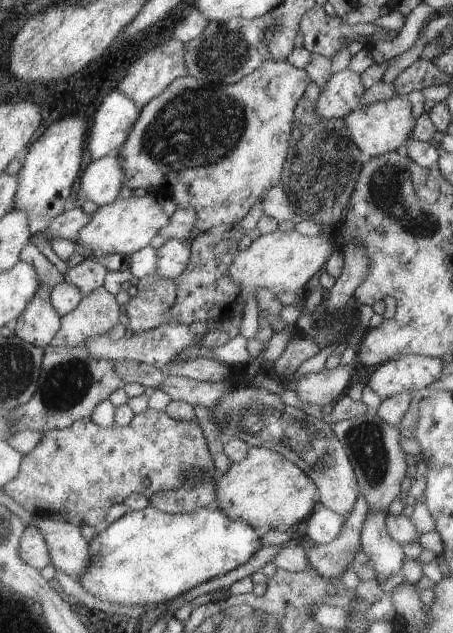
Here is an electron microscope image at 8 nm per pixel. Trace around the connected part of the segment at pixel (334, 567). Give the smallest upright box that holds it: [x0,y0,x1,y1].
[299,494,369,579]

